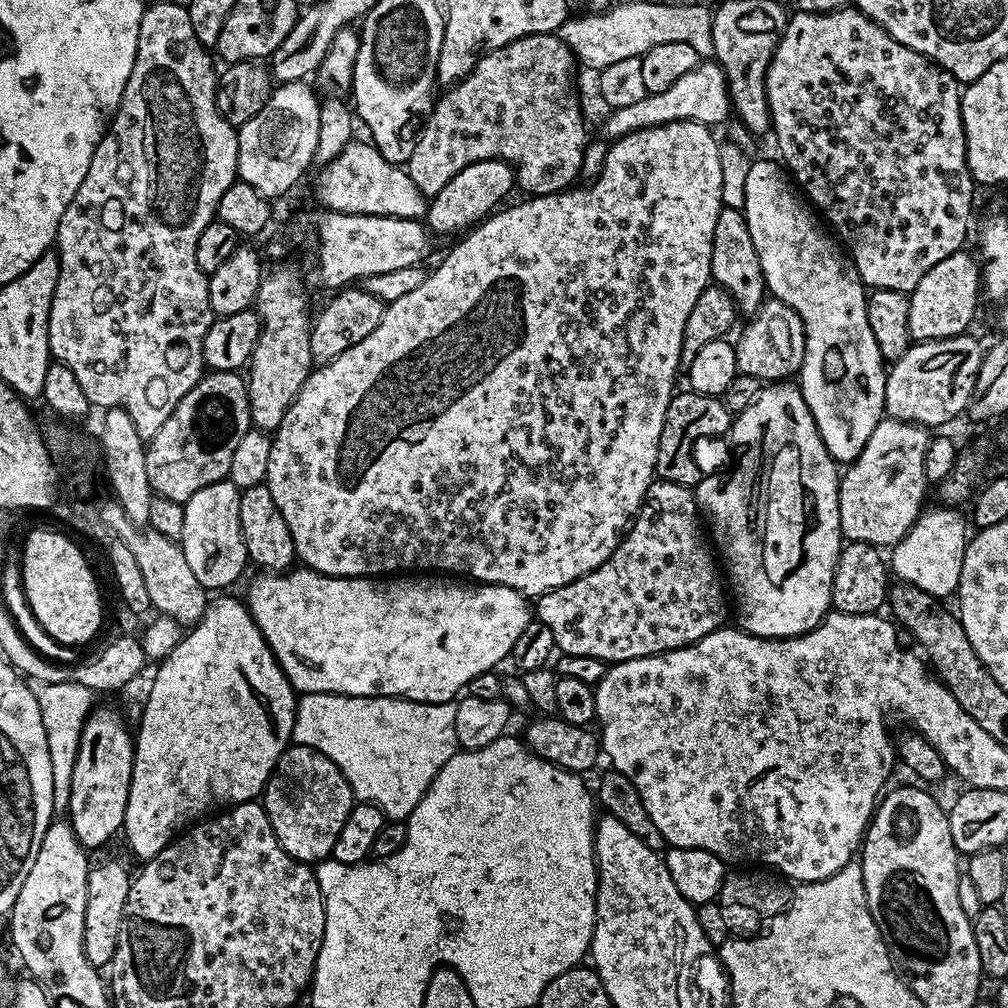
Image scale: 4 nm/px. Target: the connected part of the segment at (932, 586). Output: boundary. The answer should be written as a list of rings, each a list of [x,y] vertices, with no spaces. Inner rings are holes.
[[[936,506],[933,512],[925,511],[912,528],[891,549],[890,572],[897,581],[918,586],[926,594],[945,598],[957,591],[962,578],[962,558],[970,539],[970,524],[959,516],[952,506]]]

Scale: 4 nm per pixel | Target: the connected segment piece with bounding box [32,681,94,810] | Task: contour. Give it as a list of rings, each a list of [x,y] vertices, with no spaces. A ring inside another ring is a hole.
[[[63,681],[60,684],[33,683],[32,693],[42,710],[42,726],[48,735],[50,774],[54,774],[54,809],[64,810],[68,807],[68,795],[72,789],[72,775],[80,735],[89,712],[94,708],[94,703],[92,704],[94,692],[86,686]]]

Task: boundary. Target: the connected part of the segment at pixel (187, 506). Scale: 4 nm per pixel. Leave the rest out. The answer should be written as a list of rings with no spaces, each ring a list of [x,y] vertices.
[[[225,478],[218,484],[211,484],[203,487],[202,490],[198,490],[184,504],[185,523],[180,545],[195,578],[197,578],[198,582],[201,582],[205,590],[210,592],[227,589],[224,587],[234,583],[249,563],[245,540],[240,534],[240,493],[241,489],[234,486],[231,480]]]

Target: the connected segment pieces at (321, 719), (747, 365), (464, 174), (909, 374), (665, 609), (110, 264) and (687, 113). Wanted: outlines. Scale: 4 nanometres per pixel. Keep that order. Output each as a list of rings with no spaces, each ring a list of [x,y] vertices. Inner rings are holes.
[[[305,692],[296,705],[292,740],[317,748],[346,778],[353,797],[384,811],[388,820],[407,821],[438,770],[456,751],[456,704],[423,704],[399,696],[339,696]]]
[[[775,298],[765,299],[764,303],[751,317],[744,328],[740,341],[735,341],[736,370],[745,372],[762,382],[784,382],[799,373],[804,361],[804,327],[782,301]]]
[[[504,160],[474,162],[450,178],[442,190],[431,197],[428,210],[424,215],[425,223],[429,231],[438,236],[450,234],[462,228],[469,229],[477,222],[483,221],[511,188],[514,188],[514,169],[511,164]]]
[[[972,334],[962,336],[950,336],[941,340],[922,340],[919,342],[909,343],[908,349],[887,369],[884,378],[884,411],[893,420],[910,420],[913,424],[922,424],[933,426],[932,424],[944,424],[947,420],[952,420],[960,411],[967,409],[972,403],[972,392],[976,389],[976,375],[980,372],[980,363],[984,360],[985,349],[980,348],[978,341],[972,337]]]
[[[653,479],[640,510],[602,566],[561,588],[543,592],[534,604],[535,619],[550,626],[556,648],[565,656],[589,656],[620,664],[643,656],[659,656],[687,644],[697,644],[725,623],[724,592],[716,577],[718,564],[709,541],[700,537],[702,516],[692,488],[669,480]]]
[[[149,3],[142,14],[142,22],[138,26],[138,50],[134,58],[134,70],[130,70],[130,78],[126,82],[126,90],[120,99],[120,105],[116,107],[116,115],[112,117],[108,131],[104,133],[100,143],[96,145],[92,161],[88,164],[86,170],[86,178],[82,178],[82,186],[78,186],[78,190],[74,194],[72,201],[66,206],[66,210],[60,219],[60,225],[56,231],[56,239],[54,241],[55,251],[58,253],[60,261],[60,273],[58,274],[58,282],[52,289],[52,305],[48,311],[48,350],[53,361],[70,366],[70,370],[74,370],[74,378],[78,378],[78,386],[82,386],[82,390],[86,394],[89,405],[100,407],[100,410],[109,408],[121,408],[130,414],[130,418],[134,422],[134,430],[138,430],[141,440],[147,442],[154,438],[154,434],[158,434],[158,430],[162,430],[162,422],[166,422],[166,418],[170,418],[170,414],[174,414],[174,406],[178,406],[178,402],[182,402],[182,398],[186,398],[186,394],[191,390],[197,382],[200,381],[202,373],[205,371],[204,355],[202,354],[202,342],[206,338],[206,330],[212,325],[214,313],[210,306],[210,294],[208,293],[208,277],[209,273],[203,272],[196,261],[196,246],[198,238],[202,234],[202,230],[206,230],[206,226],[212,223],[216,216],[216,206],[222,194],[226,190],[230,190],[230,186],[235,184],[238,177],[236,175],[236,163],[238,162],[238,140],[236,138],[237,129],[232,126],[230,121],[218,110],[215,104],[215,92],[217,81],[217,69],[212,69],[213,57],[208,57],[209,49],[205,45],[198,42],[198,38],[194,34],[194,28],[190,26],[190,14],[187,7],[183,3],[180,4],[152,4]]]
[[[701,62],[694,70],[686,70],[674,86],[670,86],[661,92],[653,92],[638,98],[630,106],[611,109],[606,120],[607,137],[620,139],[639,129],[652,128],[655,125],[669,124],[672,121],[690,120],[699,124],[717,126],[727,116],[730,116],[730,101],[728,99],[728,79],[723,70],[715,62]]]

